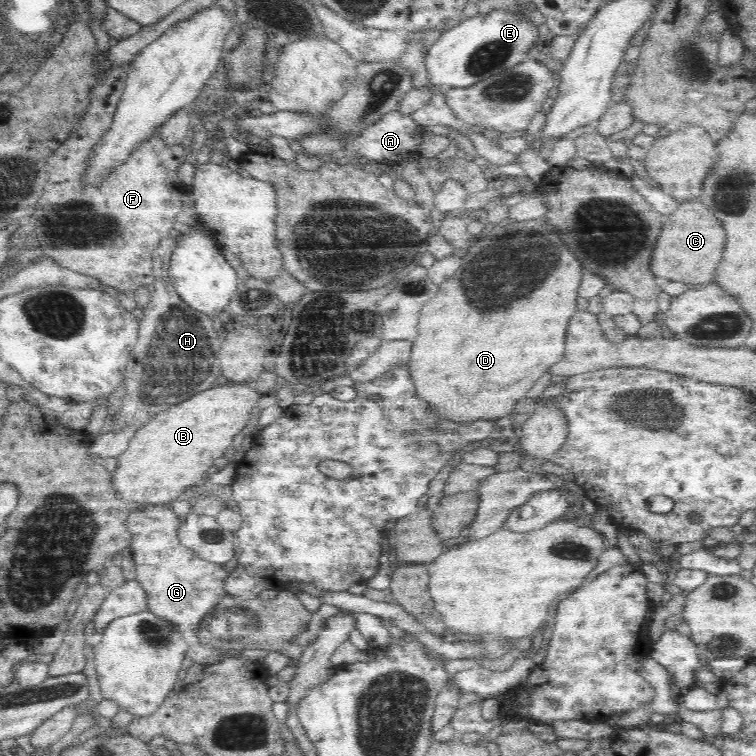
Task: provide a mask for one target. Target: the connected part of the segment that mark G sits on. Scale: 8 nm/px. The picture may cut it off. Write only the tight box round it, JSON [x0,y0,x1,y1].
[127,504,230,635]

